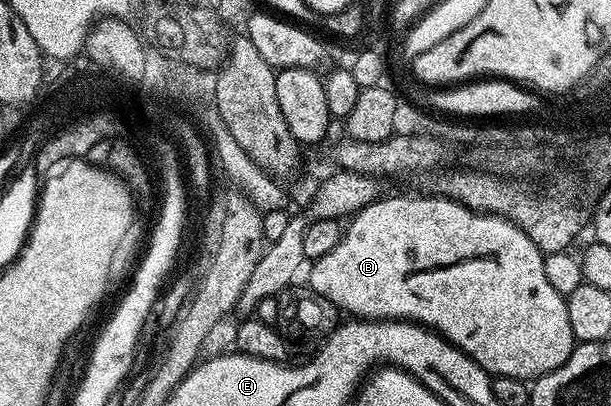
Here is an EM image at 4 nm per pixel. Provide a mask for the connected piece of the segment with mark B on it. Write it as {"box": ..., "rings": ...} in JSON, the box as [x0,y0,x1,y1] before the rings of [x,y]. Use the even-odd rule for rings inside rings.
{"box":[309,196,577,380],"rings":[[[384,196],[379,201],[369,204],[365,209],[359,211],[350,219],[351,223],[346,223],[343,231],[343,239],[337,244],[337,248],[333,248],[333,252],[328,252],[326,256],[314,259],[310,263],[311,266],[311,281],[309,286],[320,295],[321,298],[332,303],[336,311],[343,312],[348,310],[348,315],[354,316],[359,320],[402,320],[404,322],[417,322],[421,326],[426,326],[427,329],[435,331],[447,339],[448,342],[453,343],[461,352],[465,352],[471,357],[482,370],[486,370],[488,375],[494,376],[500,374],[501,376],[509,376],[510,378],[521,378],[524,380],[534,380],[543,374],[547,374],[553,368],[561,368],[561,364],[565,364],[565,360],[569,360],[572,350],[575,349],[577,343],[573,336],[573,328],[569,328],[569,318],[566,306],[566,299],[564,295],[557,292],[557,288],[553,288],[553,284],[549,284],[549,280],[545,280],[545,268],[543,266],[543,251],[537,248],[537,244],[533,244],[533,240],[529,240],[529,236],[525,236],[525,232],[517,224],[513,224],[507,218],[498,218],[495,214],[488,214],[477,210],[471,210],[468,206],[462,206],[461,203],[455,201],[454,198],[445,198],[442,196],[430,196],[431,198],[390,198]]]}

